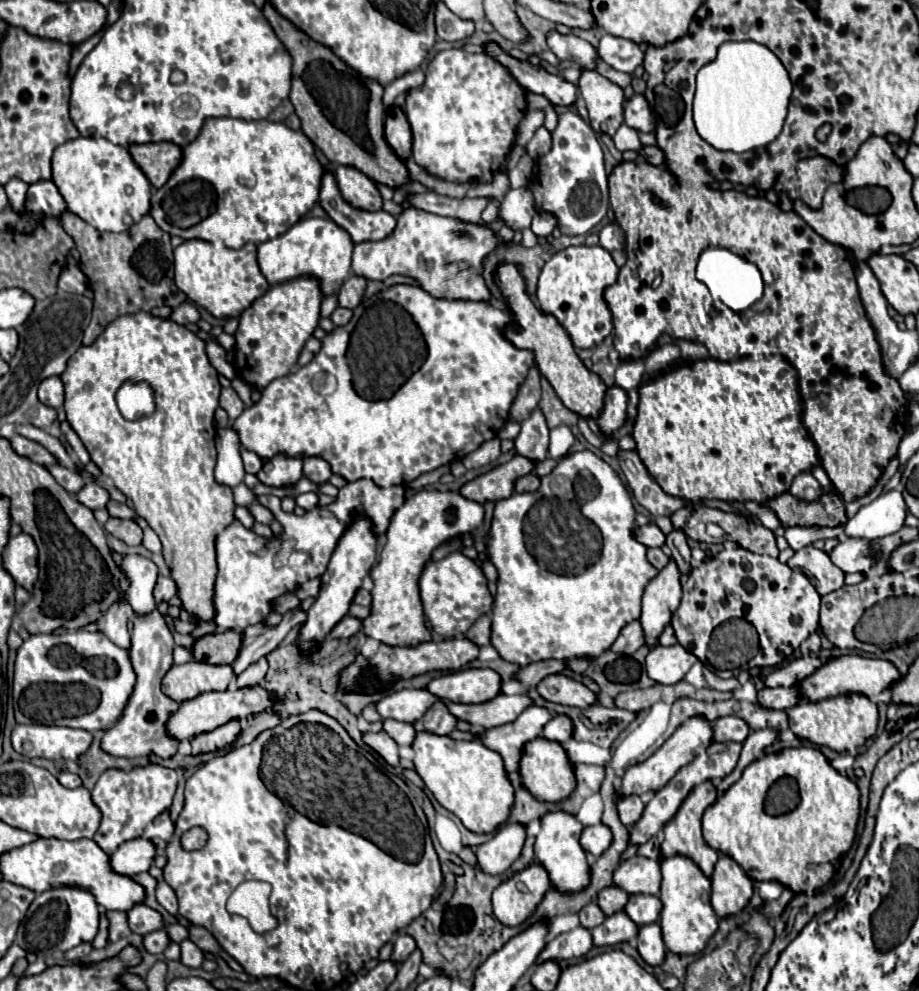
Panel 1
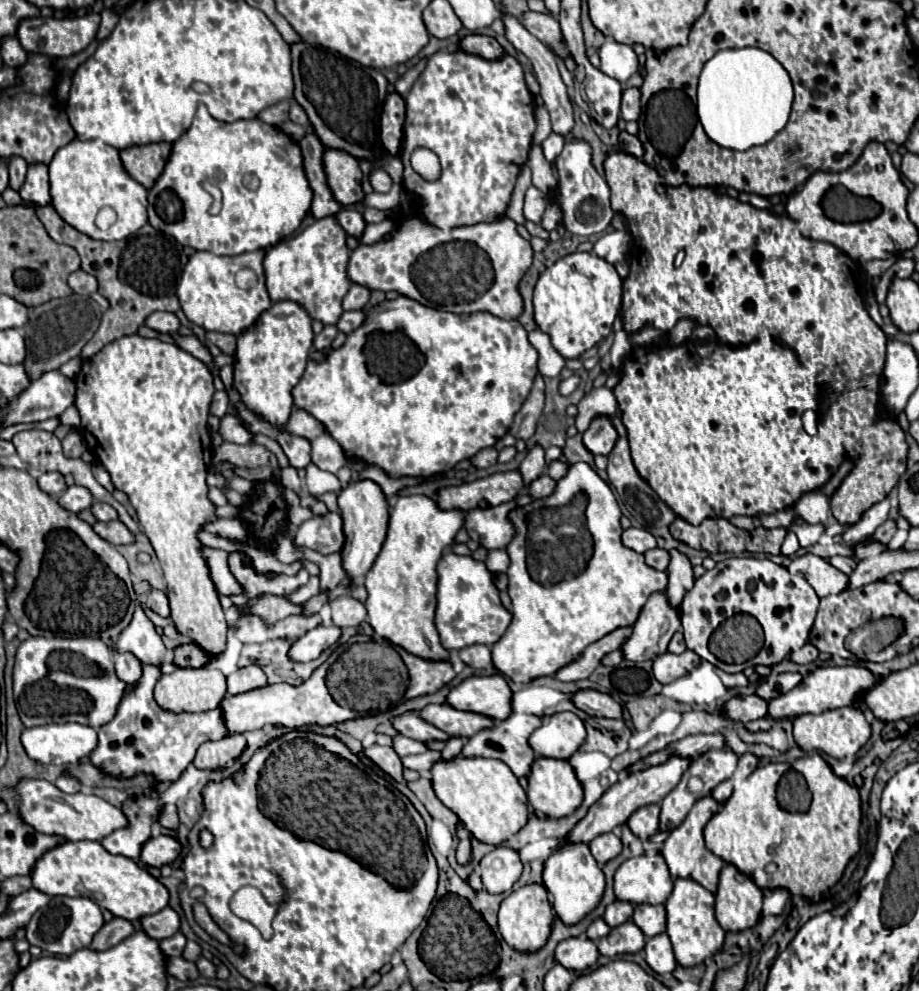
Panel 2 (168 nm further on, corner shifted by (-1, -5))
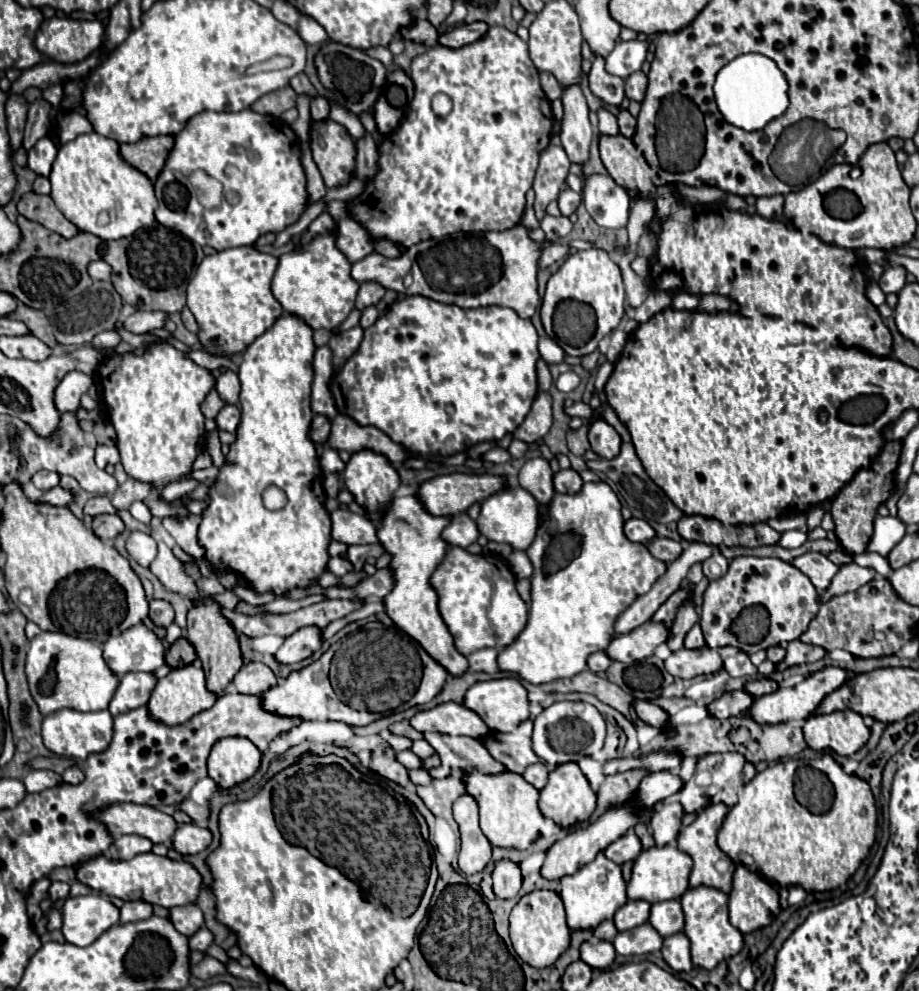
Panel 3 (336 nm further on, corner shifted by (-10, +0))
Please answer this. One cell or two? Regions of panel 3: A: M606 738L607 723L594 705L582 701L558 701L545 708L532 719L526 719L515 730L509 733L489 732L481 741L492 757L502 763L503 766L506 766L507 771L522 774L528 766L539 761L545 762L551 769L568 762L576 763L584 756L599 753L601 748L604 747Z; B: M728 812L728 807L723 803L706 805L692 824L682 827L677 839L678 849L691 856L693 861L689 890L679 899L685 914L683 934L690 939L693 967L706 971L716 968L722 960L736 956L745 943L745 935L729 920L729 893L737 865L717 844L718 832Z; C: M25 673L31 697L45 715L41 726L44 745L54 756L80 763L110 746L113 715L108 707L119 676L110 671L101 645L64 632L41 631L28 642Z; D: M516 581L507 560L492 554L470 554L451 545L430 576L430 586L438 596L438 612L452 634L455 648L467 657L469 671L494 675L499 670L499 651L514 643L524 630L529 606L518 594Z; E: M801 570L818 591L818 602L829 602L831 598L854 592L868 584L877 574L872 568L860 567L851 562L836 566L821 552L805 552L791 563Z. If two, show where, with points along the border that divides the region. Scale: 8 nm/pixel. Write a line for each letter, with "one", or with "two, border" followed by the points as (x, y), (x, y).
A: two, border (532, 719), (531, 745), (539, 760)
B: two, border (689, 889), (705, 885), (719, 889), (728, 895)
C: two, border (107, 709), (83, 712), (78, 709), (63, 708), (45, 715)
D: two, border (499, 650), (495, 647), (481, 647), (466, 656)
E: two, border (839, 567), (827, 586), (819, 593)

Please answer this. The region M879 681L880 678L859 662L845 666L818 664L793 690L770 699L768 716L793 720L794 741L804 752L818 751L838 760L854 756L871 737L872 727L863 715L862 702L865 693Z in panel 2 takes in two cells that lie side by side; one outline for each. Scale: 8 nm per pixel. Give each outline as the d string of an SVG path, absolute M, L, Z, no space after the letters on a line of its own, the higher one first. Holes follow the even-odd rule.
M859 662L845 666L818 664L804 675L801 683L793 687L793 690L770 699L768 716L776 720L794 720L798 715L824 713L841 707L863 707L865 693L875 688L879 681L880 678L866 667L860 666Z
M841 707L824 713L794 717L794 741L804 752L821 752L838 760L854 756L869 741L871 725L865 719L863 707Z

